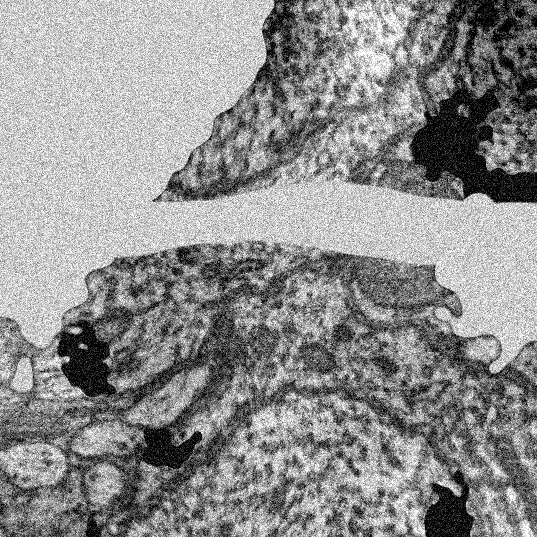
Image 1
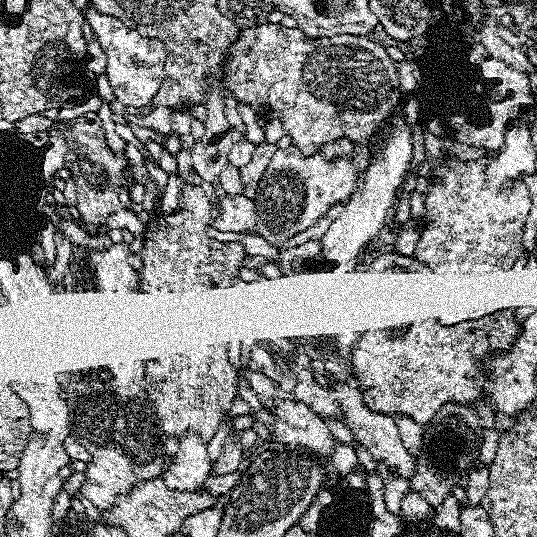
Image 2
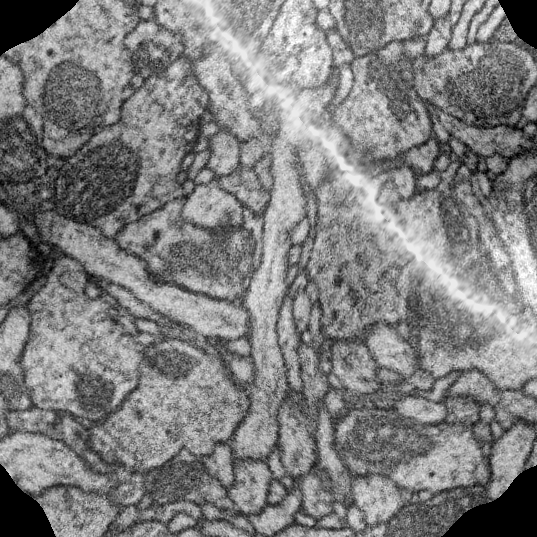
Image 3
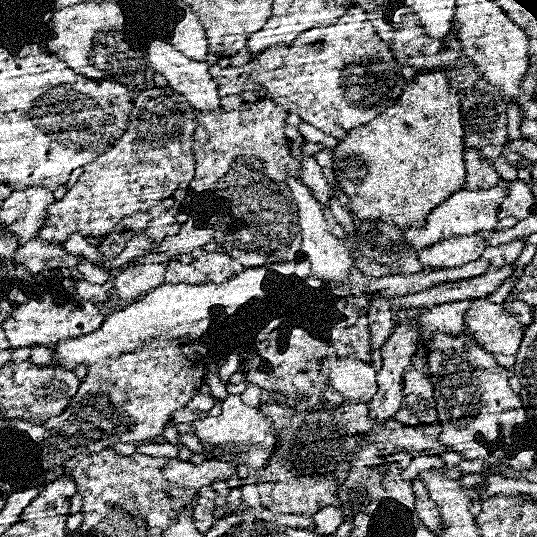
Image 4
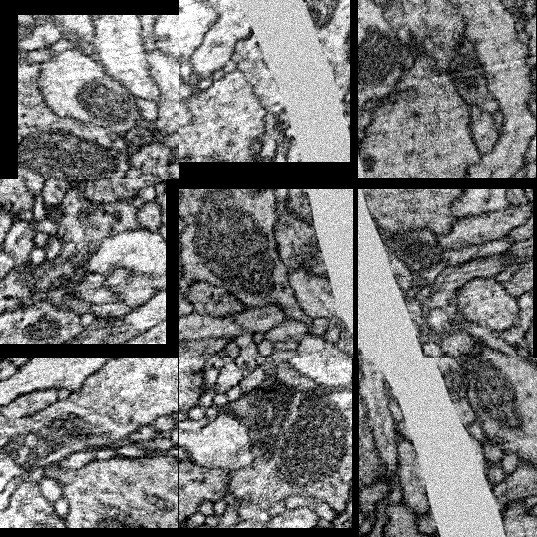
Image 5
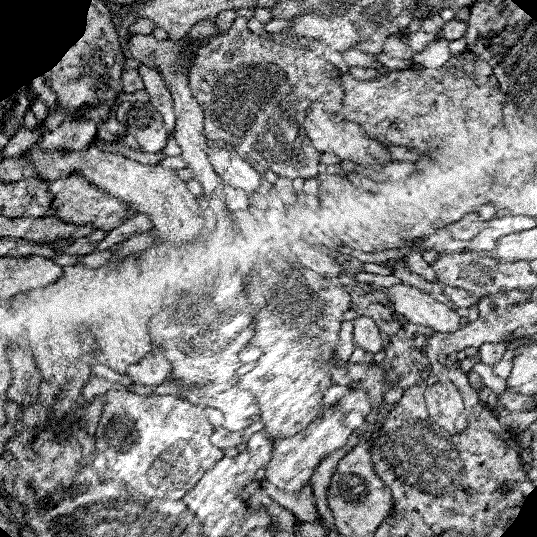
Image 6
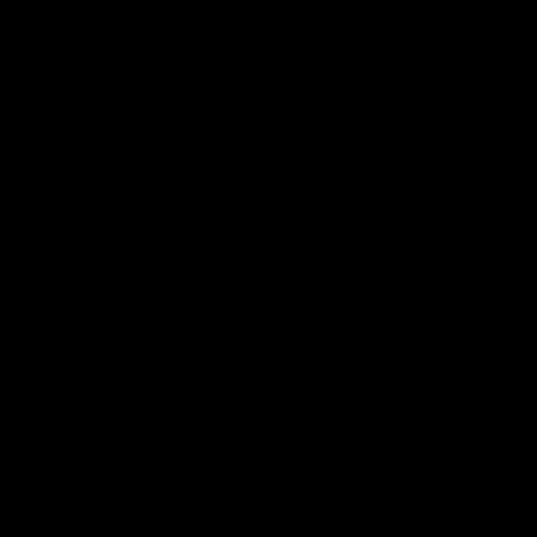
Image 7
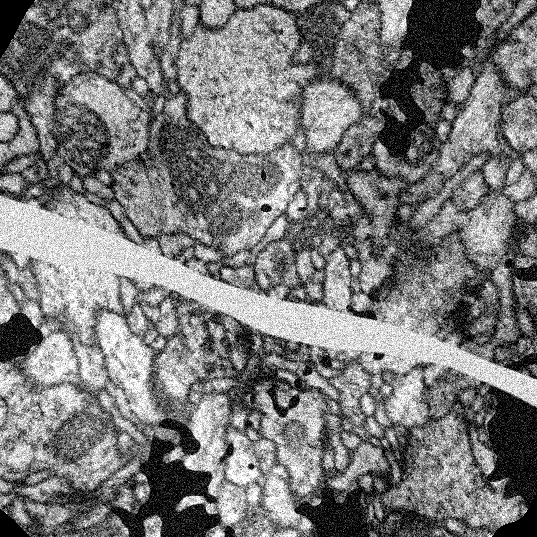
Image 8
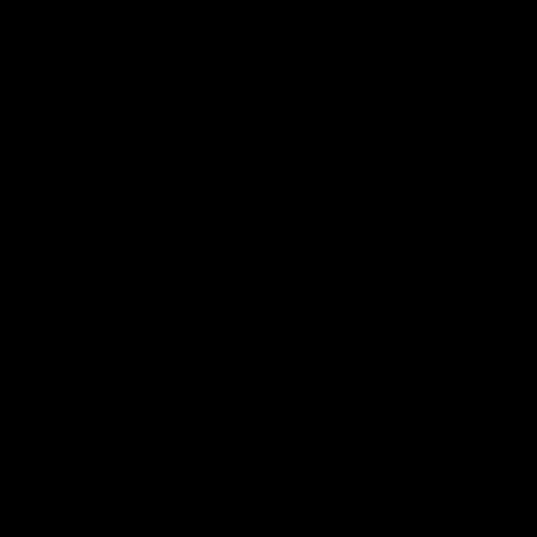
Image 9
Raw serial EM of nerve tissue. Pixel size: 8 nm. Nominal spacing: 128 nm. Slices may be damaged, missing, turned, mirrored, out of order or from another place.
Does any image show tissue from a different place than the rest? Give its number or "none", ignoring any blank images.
1

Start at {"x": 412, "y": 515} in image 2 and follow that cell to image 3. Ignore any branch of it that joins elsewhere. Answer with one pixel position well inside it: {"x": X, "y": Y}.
{"x": 264, "y": 523}

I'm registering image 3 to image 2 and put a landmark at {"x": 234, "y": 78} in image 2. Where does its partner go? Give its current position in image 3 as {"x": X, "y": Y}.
{"x": 198, "y": 108}

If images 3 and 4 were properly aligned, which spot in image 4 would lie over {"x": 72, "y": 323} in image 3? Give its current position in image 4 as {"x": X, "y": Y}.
{"x": 288, "y": 81}

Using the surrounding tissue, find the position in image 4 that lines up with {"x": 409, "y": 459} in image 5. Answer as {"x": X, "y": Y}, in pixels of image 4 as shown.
{"x": 411, "y": 450}

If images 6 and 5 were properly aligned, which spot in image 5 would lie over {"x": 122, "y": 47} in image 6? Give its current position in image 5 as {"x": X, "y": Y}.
{"x": 498, "y": 445}

